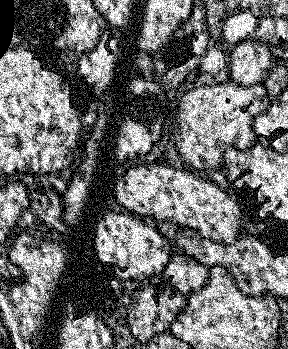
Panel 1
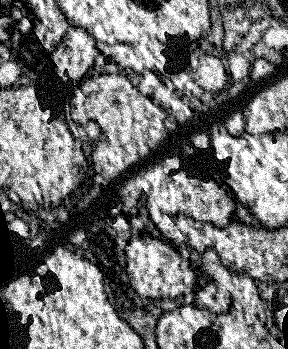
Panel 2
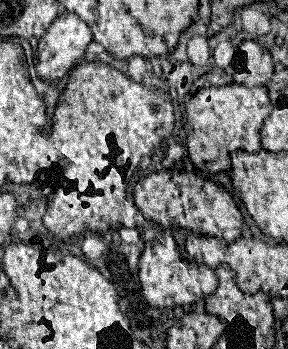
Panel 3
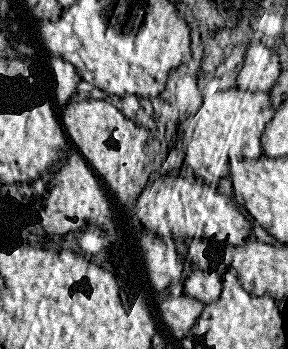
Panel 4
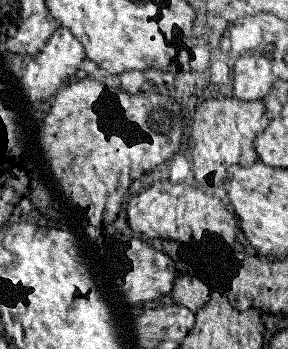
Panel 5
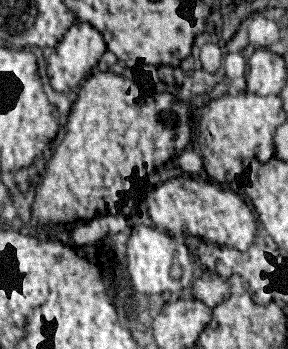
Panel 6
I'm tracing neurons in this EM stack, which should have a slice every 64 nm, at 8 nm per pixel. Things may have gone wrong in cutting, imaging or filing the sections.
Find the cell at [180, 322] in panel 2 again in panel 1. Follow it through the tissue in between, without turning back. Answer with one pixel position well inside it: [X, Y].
[150, 311]

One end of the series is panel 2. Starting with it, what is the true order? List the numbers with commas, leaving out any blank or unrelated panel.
2, 4, 3, 6, 5, 1

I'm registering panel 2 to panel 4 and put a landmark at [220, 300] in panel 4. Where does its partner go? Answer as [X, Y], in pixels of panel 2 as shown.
[230, 310]

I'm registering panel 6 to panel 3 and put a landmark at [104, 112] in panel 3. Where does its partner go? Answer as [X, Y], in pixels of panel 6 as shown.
[117, 123]

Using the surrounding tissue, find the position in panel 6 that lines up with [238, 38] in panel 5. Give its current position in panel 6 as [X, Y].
[252, 32]

